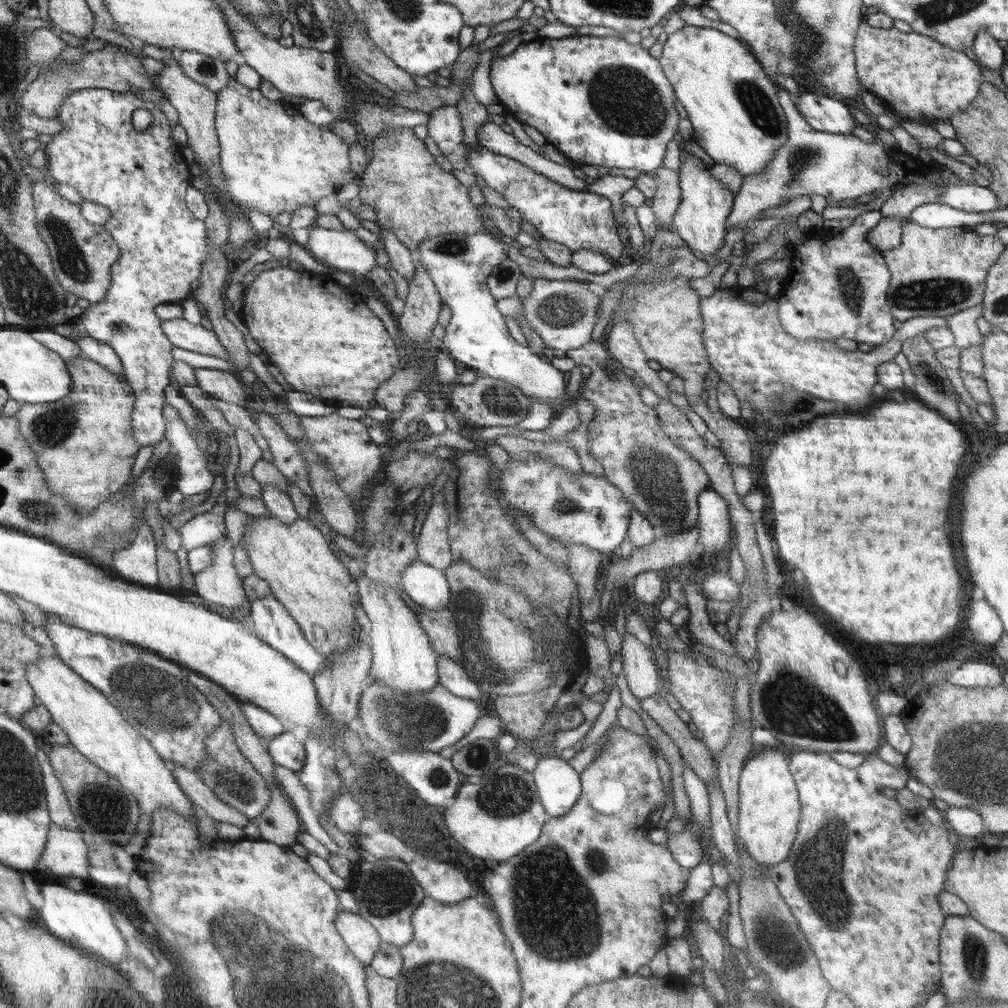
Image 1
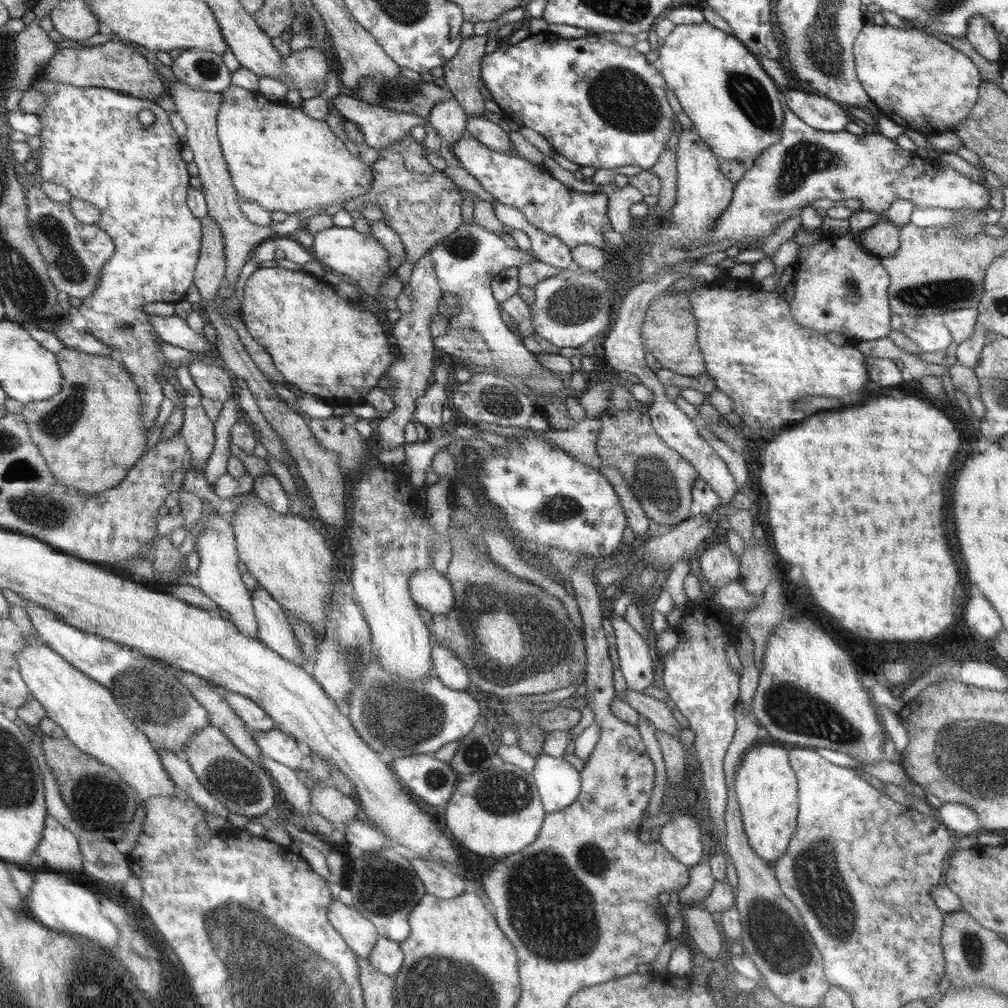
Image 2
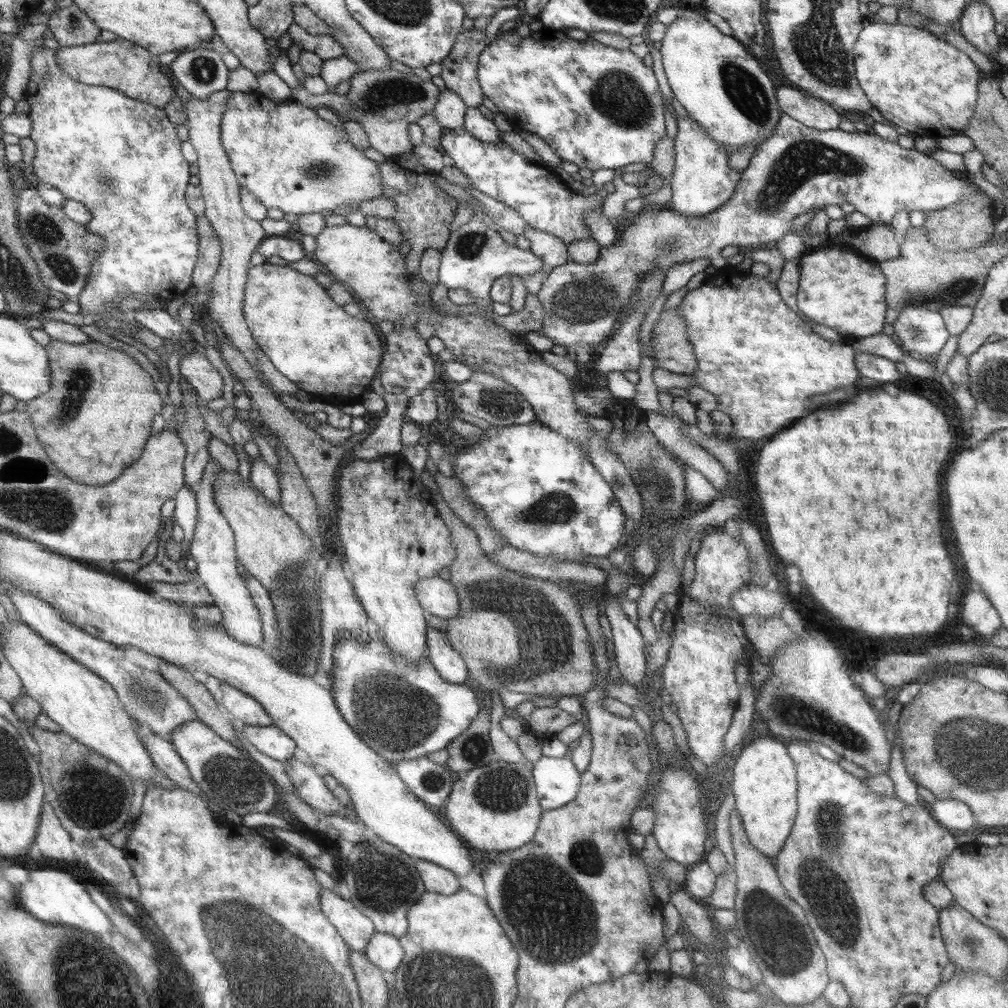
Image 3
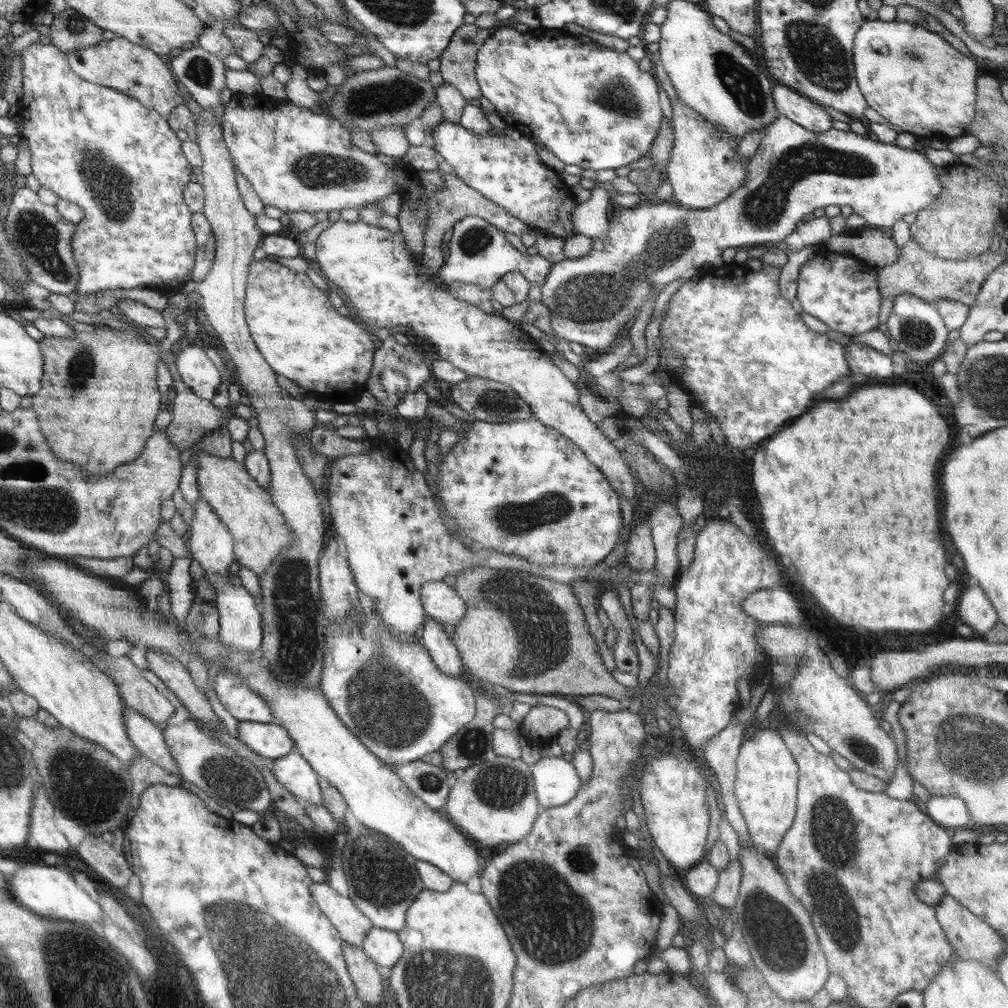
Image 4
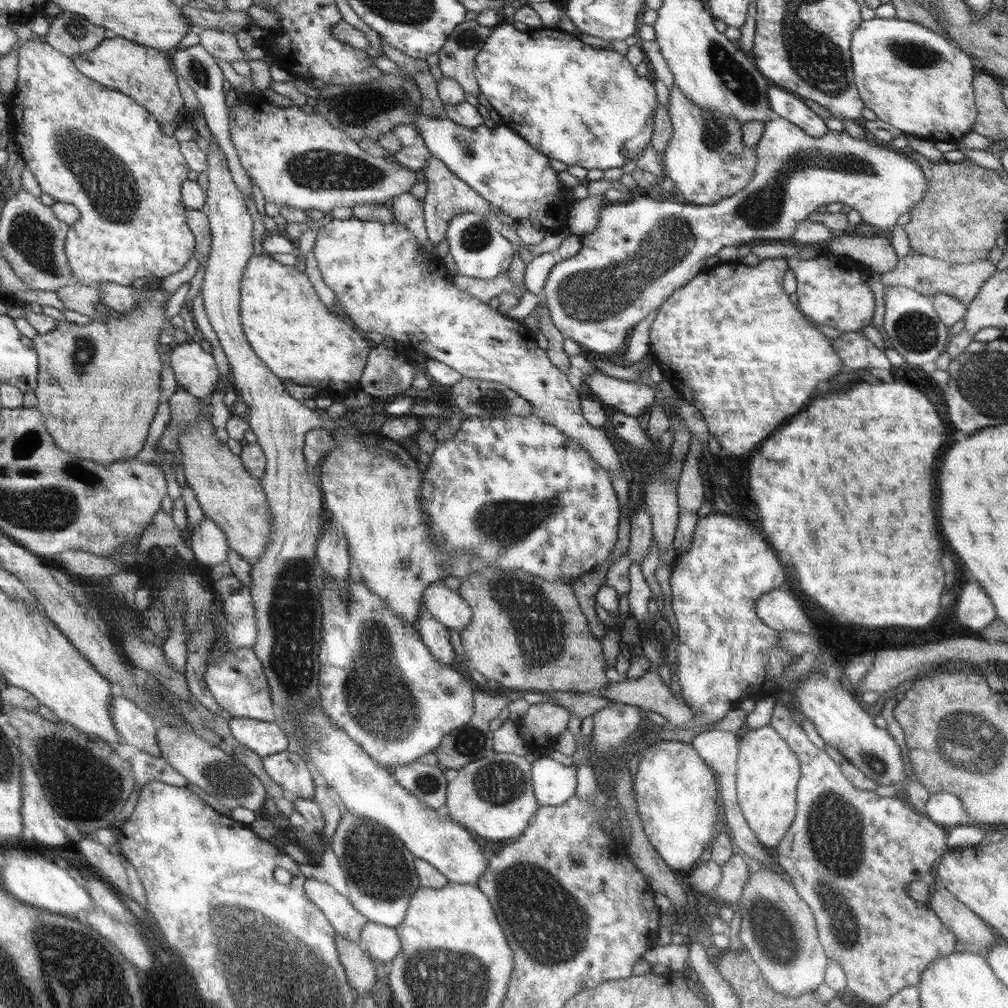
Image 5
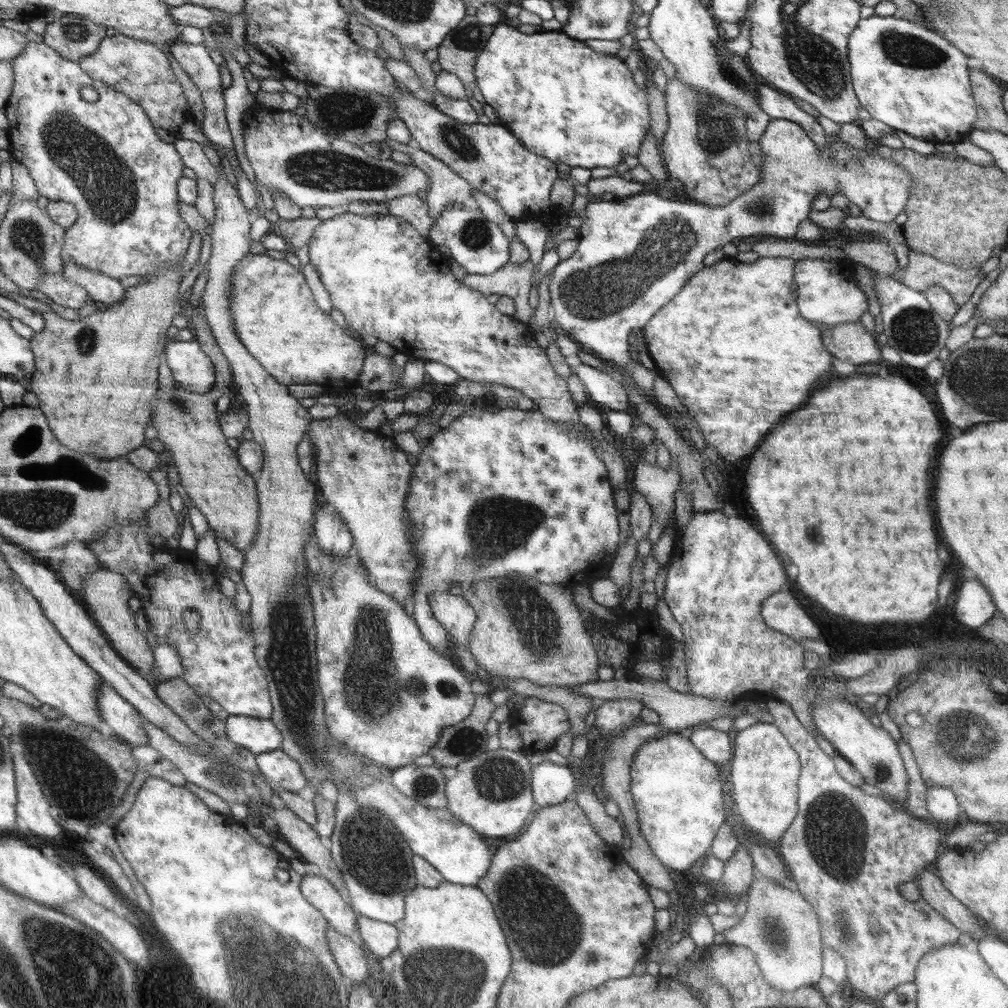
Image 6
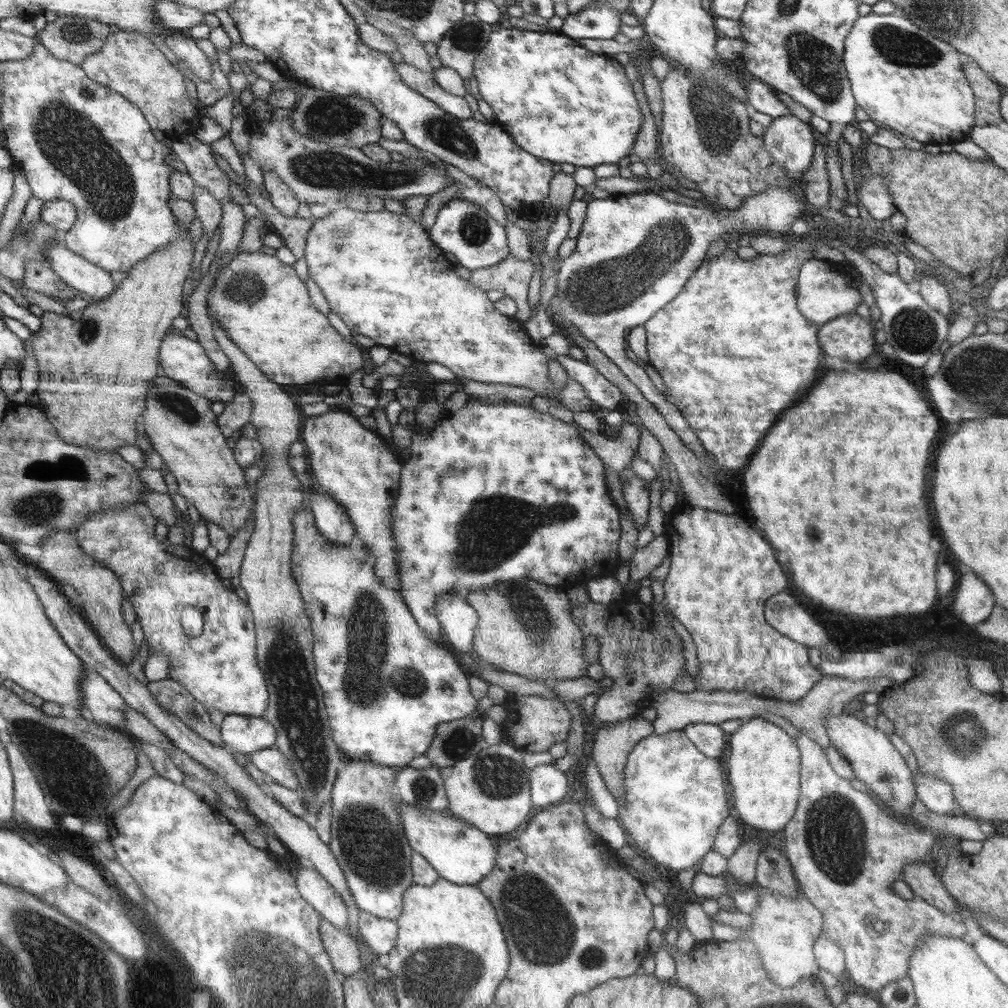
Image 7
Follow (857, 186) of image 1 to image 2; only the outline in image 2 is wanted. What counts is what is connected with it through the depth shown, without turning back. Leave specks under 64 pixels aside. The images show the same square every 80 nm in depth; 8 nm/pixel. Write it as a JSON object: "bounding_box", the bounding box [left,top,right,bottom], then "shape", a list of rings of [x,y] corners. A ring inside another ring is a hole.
{"bounding_box":[703,105,991,247],"shape":[[[786,105],[783,106],[783,116],[784,124],[780,140],[768,147],[768,150],[764,150],[762,156],[756,160],[756,164],[753,164],[744,177],[735,184],[734,196],[728,208],[715,220],[712,232],[708,234],[703,244],[736,240],[736,245],[742,247],[742,242],[746,240],[747,247],[756,246],[789,219],[794,210],[804,208],[819,198],[828,198],[834,202],[857,198],[861,202],[861,210],[875,212],[884,219],[886,219],[885,212],[891,204],[901,198],[909,200],[915,208],[942,208],[952,211],[972,209],[978,212],[989,207],[991,198],[988,189],[983,185],[962,175],[942,161],[930,157],[920,158],[916,152],[903,150],[896,141],[881,133],[866,133],[860,136],[847,131],[816,131],[798,118]]]}

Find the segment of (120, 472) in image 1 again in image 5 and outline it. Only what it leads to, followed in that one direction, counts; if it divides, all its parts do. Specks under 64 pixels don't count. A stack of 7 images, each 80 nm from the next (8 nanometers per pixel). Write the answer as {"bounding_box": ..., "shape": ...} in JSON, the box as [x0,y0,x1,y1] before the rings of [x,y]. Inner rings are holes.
{"bounding_box":[32,287,166,464],"shape":[[[161,287],[157,289],[148,290],[149,297],[142,299],[138,302],[139,306],[135,310],[135,317],[128,313],[112,313],[105,315],[106,321],[92,319],[92,322],[88,322],[84,325],[78,325],[77,323],[71,323],[70,321],[58,321],[57,327],[54,327],[50,332],[46,334],[36,334],[32,339],[36,352],[39,355],[39,376],[38,384],[34,390],[34,394],[38,399],[38,409],[46,418],[45,424],[47,425],[48,432],[51,433],[55,443],[64,451],[72,453],[74,456],[81,459],[96,461],[100,464],[112,464],[119,460],[134,459],[139,454],[144,444],[146,444],[146,436],[148,436],[148,428],[150,428],[150,422],[154,420],[154,414],[156,414],[156,408],[160,404],[160,388],[158,388],[158,382],[160,382],[160,370],[162,370],[162,360],[160,360],[160,354],[158,354],[158,336],[166,324],[166,294]]]}

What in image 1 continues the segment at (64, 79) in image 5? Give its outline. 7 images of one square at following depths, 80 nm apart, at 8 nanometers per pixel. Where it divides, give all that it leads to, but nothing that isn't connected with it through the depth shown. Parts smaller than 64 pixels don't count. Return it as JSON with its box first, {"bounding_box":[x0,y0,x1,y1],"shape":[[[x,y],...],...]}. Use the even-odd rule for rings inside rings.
{"bounding_box":[44,88,211,446],"shape":[[[86,88],[86,90],[78,90],[78,92],[72,92],[72,96],[66,96],[64,102],[60,104],[60,108],[56,111],[56,120],[60,121],[64,125],[64,130],[54,134],[54,138],[50,142],[44,144],[44,150],[48,156],[48,163],[44,169],[48,179],[53,180],[55,183],[64,182],[76,189],[76,192],[80,194],[84,201],[94,202],[96,204],[105,206],[110,213],[106,224],[103,228],[108,231],[113,240],[120,247],[121,255],[116,260],[114,266],[110,267],[110,284],[107,288],[106,296],[97,303],[90,303],[87,308],[84,309],[80,318],[83,320],[85,333],[100,342],[111,346],[116,354],[120,357],[122,368],[124,369],[124,375],[126,375],[126,381],[131,388],[134,389],[135,406],[133,409],[133,437],[137,440],[139,445],[152,445],[155,446],[164,438],[164,432],[167,430],[166,418],[164,418],[164,388],[173,383],[171,378],[171,369],[173,368],[174,356],[172,356],[171,350],[174,348],[174,344],[171,343],[166,334],[164,334],[161,318],[156,316],[154,312],[154,306],[162,303],[184,303],[189,297],[192,297],[192,284],[199,279],[200,271],[203,268],[203,262],[209,257],[211,246],[208,246],[208,228],[205,221],[200,220],[199,217],[194,216],[191,209],[187,207],[187,188],[190,184],[190,170],[188,170],[188,164],[184,162],[184,156],[182,156],[182,150],[178,148],[178,143],[172,136],[172,128],[168,124],[168,118],[164,116],[164,112],[160,110],[157,104],[152,102],[146,102],[136,98],[134,93],[120,93],[113,92],[112,90],[104,88]],[[137,109],[146,109],[152,114],[152,122],[148,128],[142,132],[136,130],[132,123],[132,114]]]}

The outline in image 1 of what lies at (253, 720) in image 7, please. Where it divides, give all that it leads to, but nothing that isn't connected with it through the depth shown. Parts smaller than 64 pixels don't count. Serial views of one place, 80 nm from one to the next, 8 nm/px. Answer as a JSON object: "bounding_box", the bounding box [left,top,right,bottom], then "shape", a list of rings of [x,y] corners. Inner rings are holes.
{"bounding_box":[267,730,305,772],"shape":[[[291,730],[267,740],[267,749],[275,764],[299,772],[305,759],[305,747],[294,737]]]}

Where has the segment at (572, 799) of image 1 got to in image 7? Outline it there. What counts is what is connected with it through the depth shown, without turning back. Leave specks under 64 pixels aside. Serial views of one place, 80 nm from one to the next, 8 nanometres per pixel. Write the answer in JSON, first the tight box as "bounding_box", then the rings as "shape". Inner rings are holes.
{"bounding_box":[532,764,570,809],"shape":[[[543,764],[532,769],[532,800],[540,809],[562,801],[570,789],[570,773],[556,769],[554,765]]]}

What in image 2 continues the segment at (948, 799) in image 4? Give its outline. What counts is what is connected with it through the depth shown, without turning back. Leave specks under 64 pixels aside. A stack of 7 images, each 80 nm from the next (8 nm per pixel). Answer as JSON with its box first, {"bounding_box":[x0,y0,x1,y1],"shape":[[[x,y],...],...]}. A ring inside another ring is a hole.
{"bounding_box":[935,803,983,841],"shape":[[[942,803],[939,808],[935,809],[935,815],[946,828],[954,833],[959,833],[963,841],[966,841],[968,836],[983,827],[976,811],[965,804]]]}

